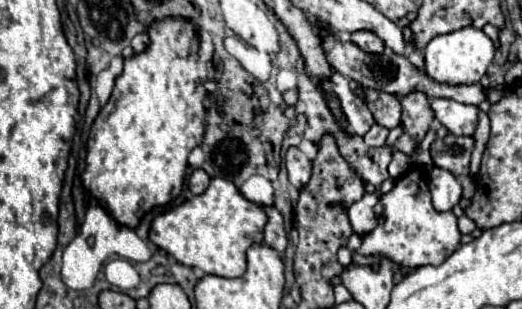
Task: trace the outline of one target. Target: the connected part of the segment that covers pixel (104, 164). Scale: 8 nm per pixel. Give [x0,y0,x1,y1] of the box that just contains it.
[81,18,215,228]

